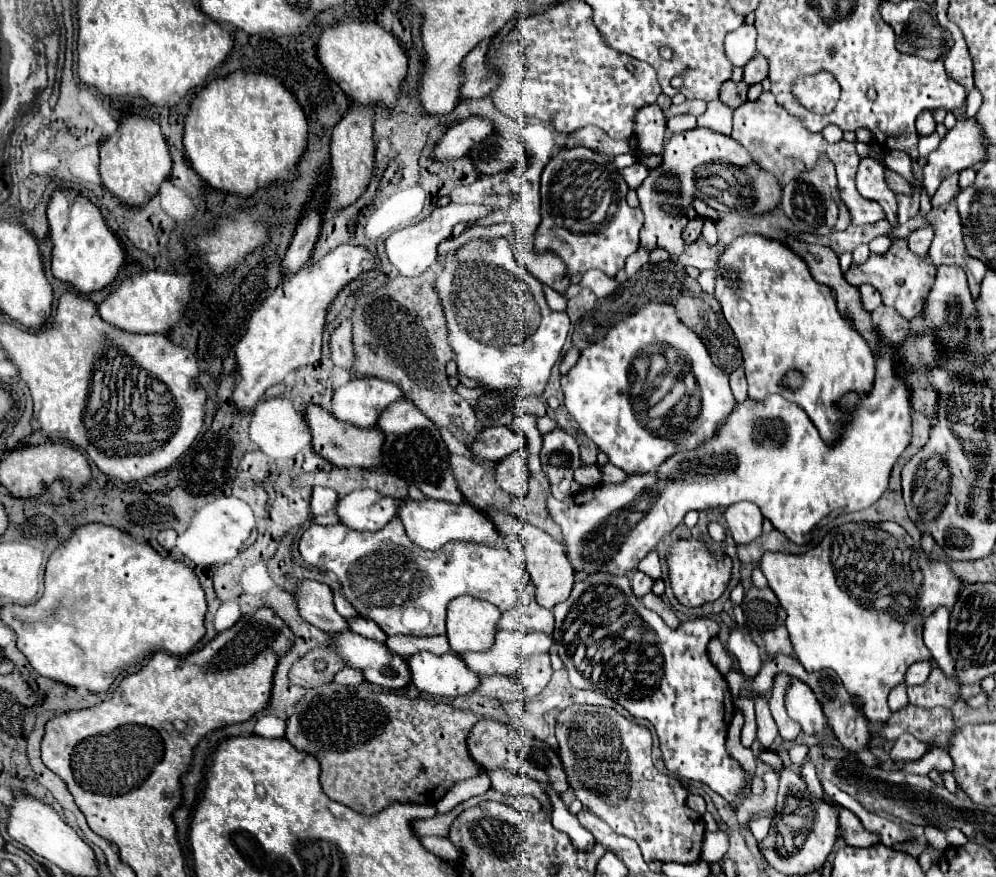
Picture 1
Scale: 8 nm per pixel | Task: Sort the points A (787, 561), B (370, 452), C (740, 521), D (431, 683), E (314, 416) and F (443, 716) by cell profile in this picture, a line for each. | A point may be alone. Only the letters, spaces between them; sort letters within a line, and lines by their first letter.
A
B E
C
D
F

